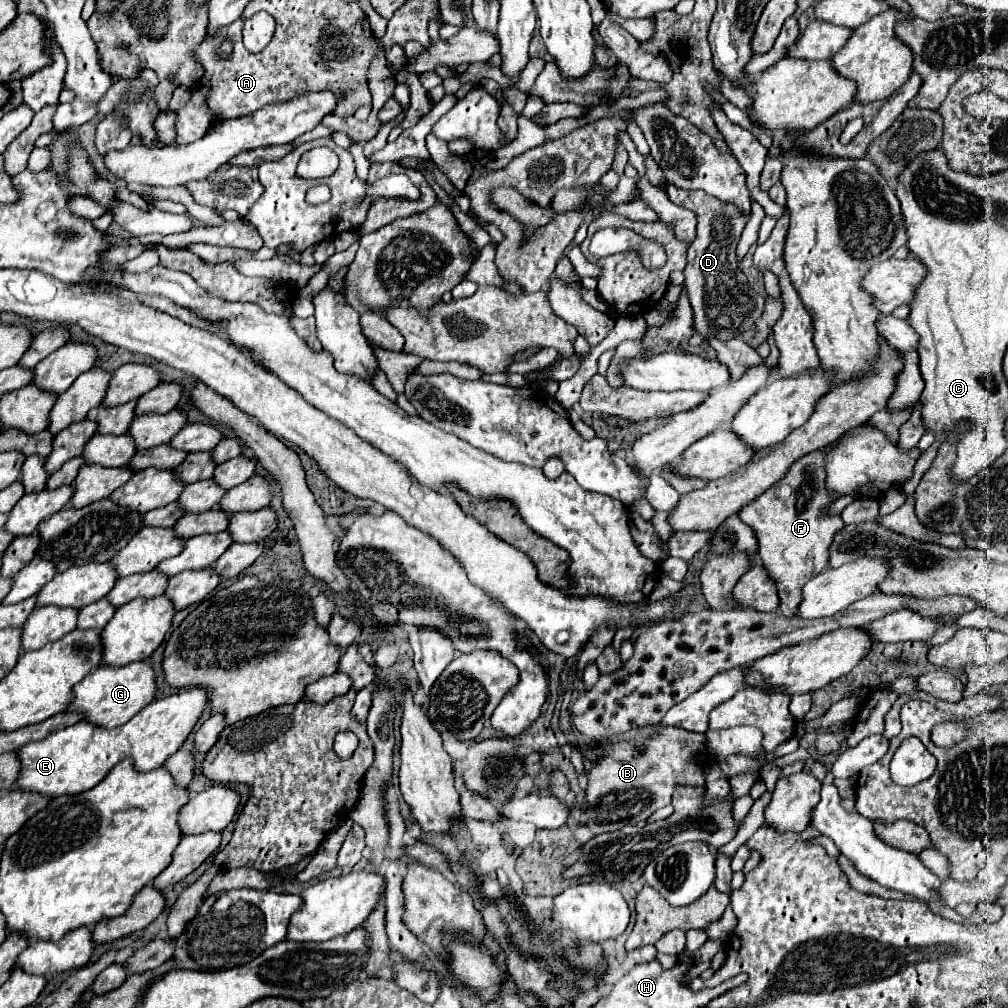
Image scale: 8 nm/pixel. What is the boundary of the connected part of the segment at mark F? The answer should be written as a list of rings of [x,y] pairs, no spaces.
[[[821,451],[805,455],[797,459],[785,477],[781,477],[775,485],[771,485],[757,501],[753,499],[739,511],[739,519],[753,527],[759,539],[759,557],[769,571],[769,575],[777,581],[777,591],[781,605],[777,613],[787,619],[799,619],[797,607],[801,603],[803,585],[811,575],[817,575],[829,565],[829,547],[837,531],[841,531],[841,517],[819,517],[819,511],[833,503],[835,497],[825,493],[825,471]]]

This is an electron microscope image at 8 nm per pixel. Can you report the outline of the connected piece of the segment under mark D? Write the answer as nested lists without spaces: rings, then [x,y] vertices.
[[[669,185],[667,195],[673,203],[691,209],[697,215],[697,239],[687,251],[685,285],[695,311],[695,331],[709,341],[711,337],[729,341],[745,331],[743,323],[751,317],[755,323],[765,311],[765,299],[747,283],[745,273],[739,269],[737,243],[749,217],[741,217],[737,207],[709,197],[705,191],[685,191]]]

